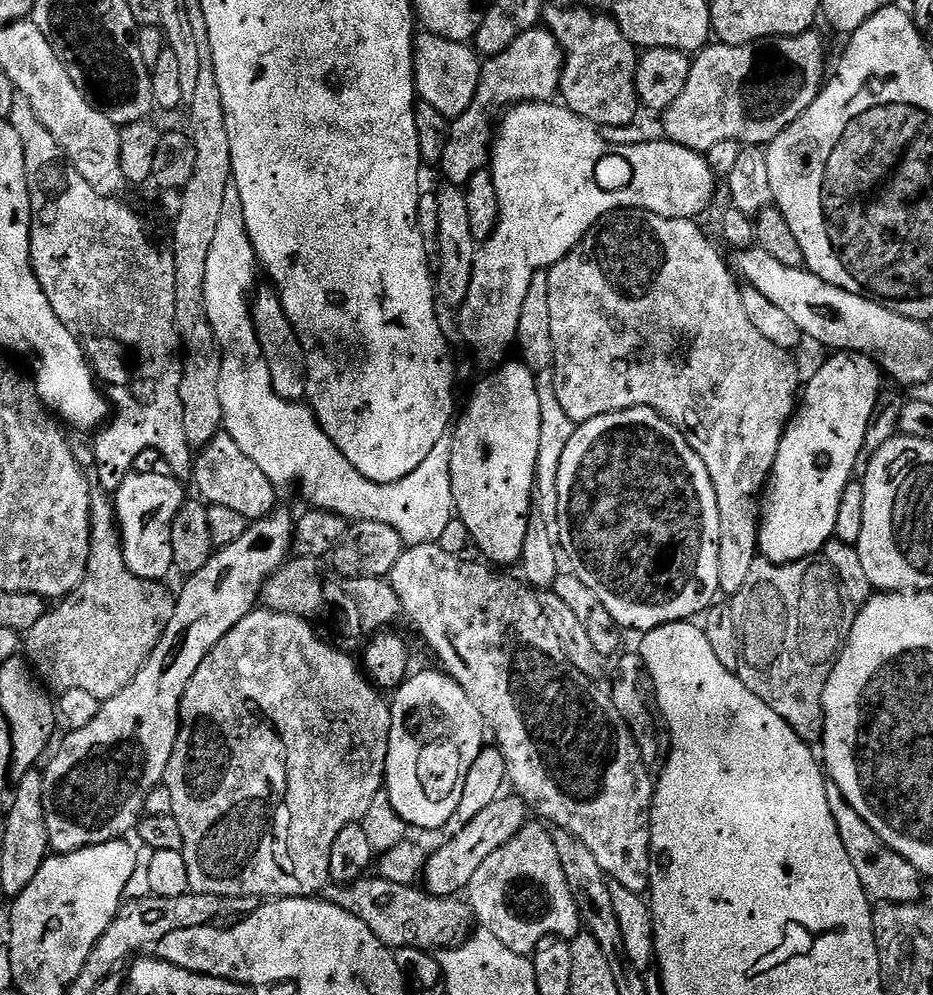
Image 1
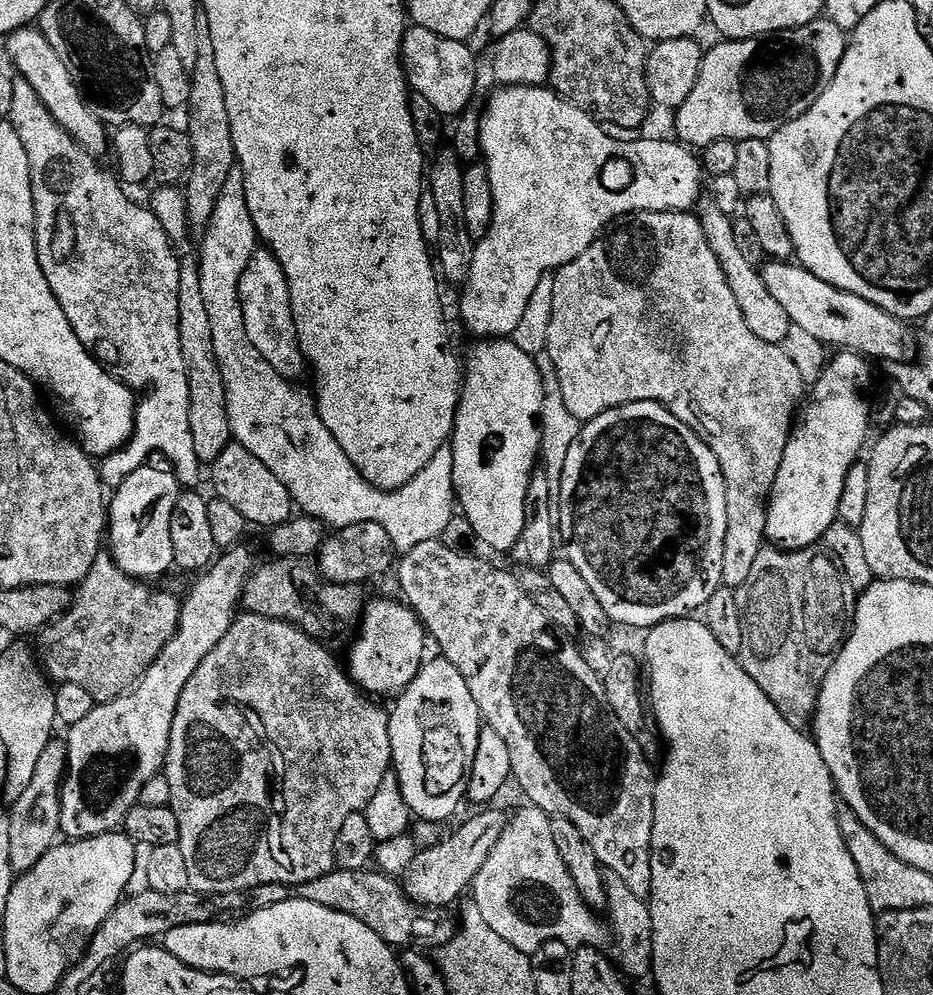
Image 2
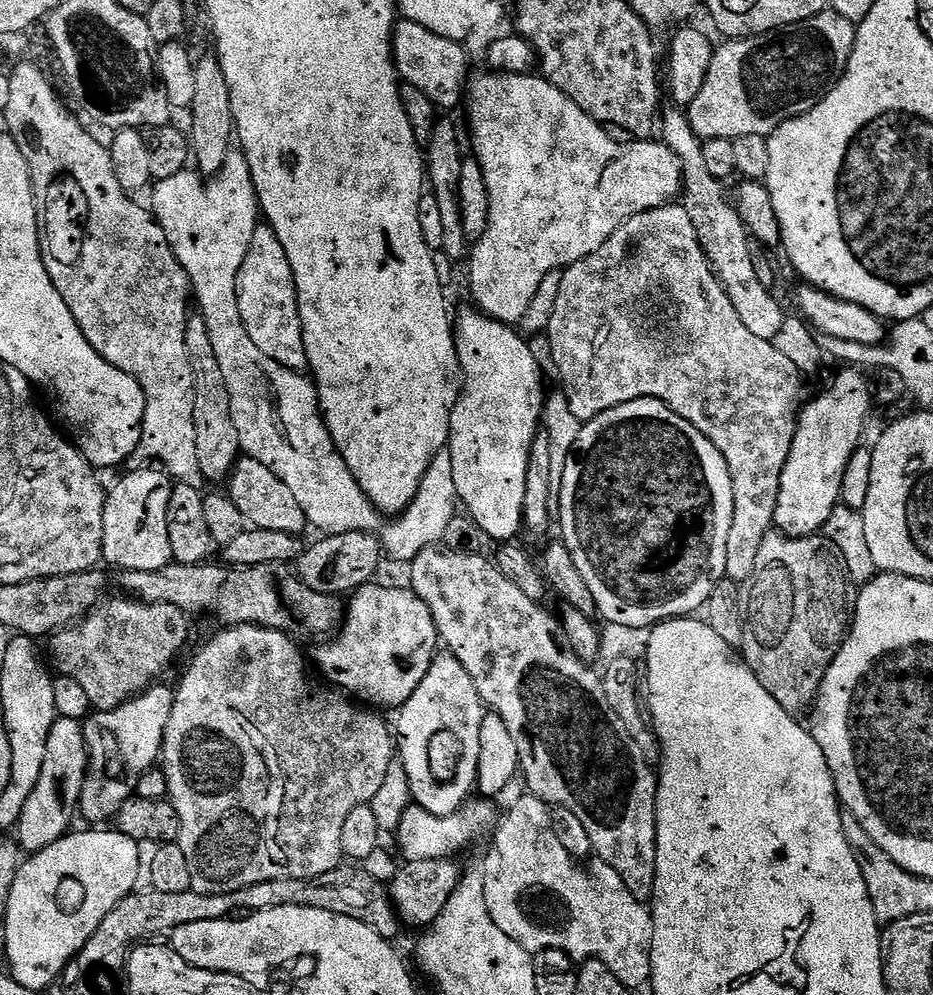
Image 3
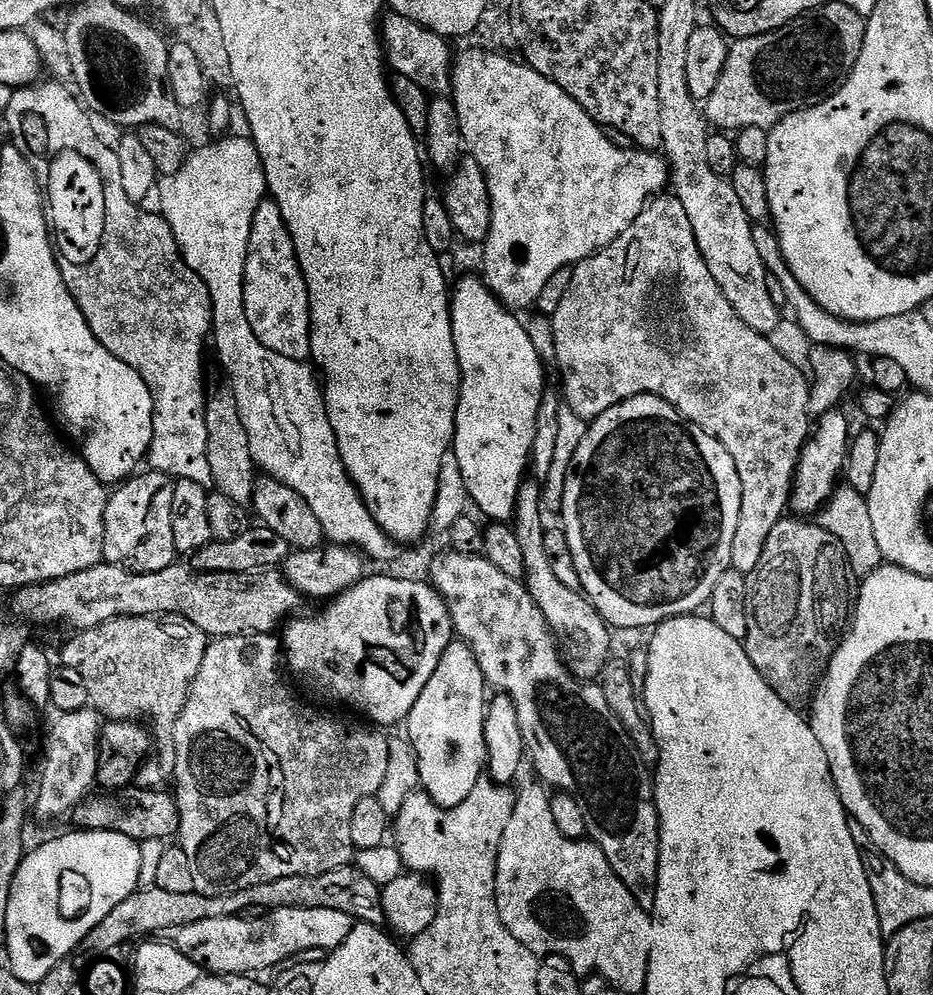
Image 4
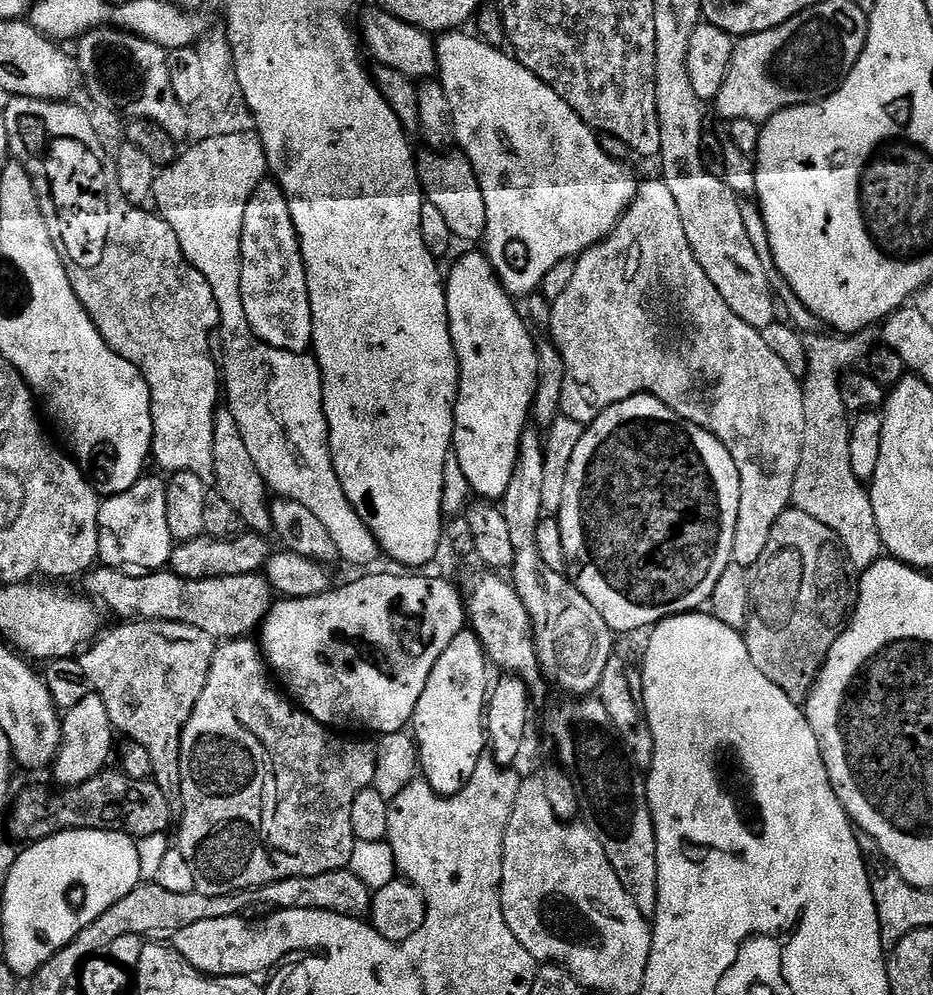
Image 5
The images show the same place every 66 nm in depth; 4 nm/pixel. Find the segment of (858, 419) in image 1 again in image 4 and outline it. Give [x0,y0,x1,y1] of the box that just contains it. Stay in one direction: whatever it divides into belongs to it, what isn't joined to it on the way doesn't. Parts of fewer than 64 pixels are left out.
[790,410,850,518]

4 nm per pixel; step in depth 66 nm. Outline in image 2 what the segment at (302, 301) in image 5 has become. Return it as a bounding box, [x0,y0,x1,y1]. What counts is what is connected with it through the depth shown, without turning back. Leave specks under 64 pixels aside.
[240,246,306,382]

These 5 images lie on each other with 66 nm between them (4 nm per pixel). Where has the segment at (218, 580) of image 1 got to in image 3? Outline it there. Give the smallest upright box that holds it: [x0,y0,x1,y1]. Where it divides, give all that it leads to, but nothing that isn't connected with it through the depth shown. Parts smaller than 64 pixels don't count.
[78,686,176,826]

